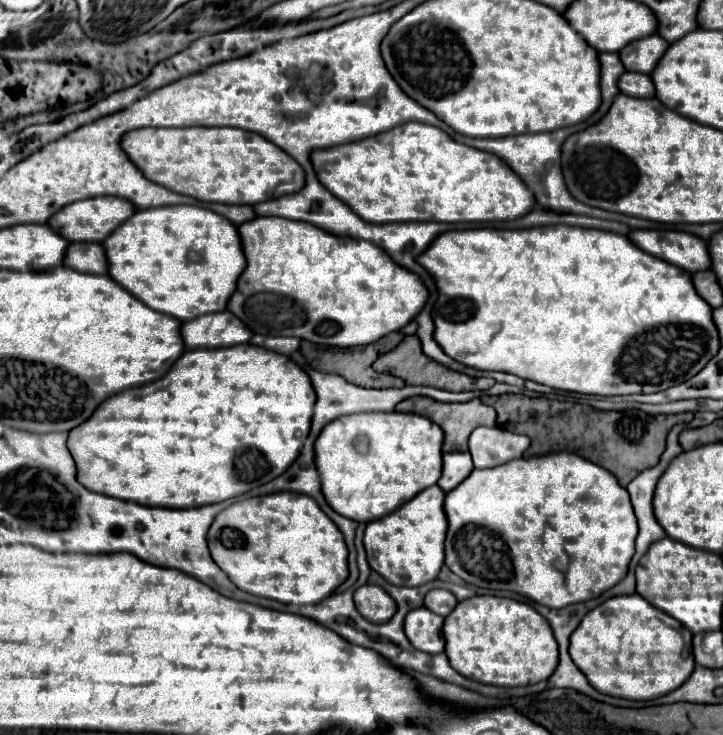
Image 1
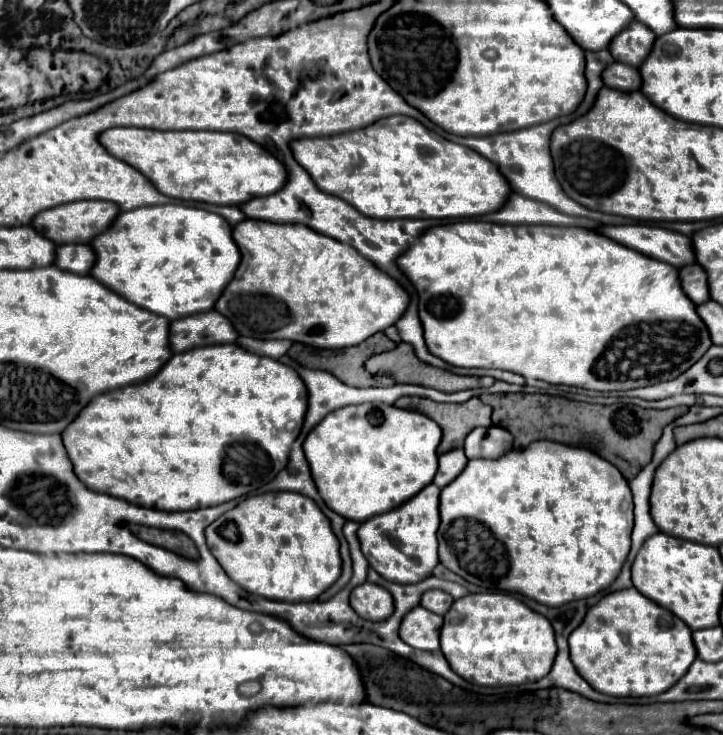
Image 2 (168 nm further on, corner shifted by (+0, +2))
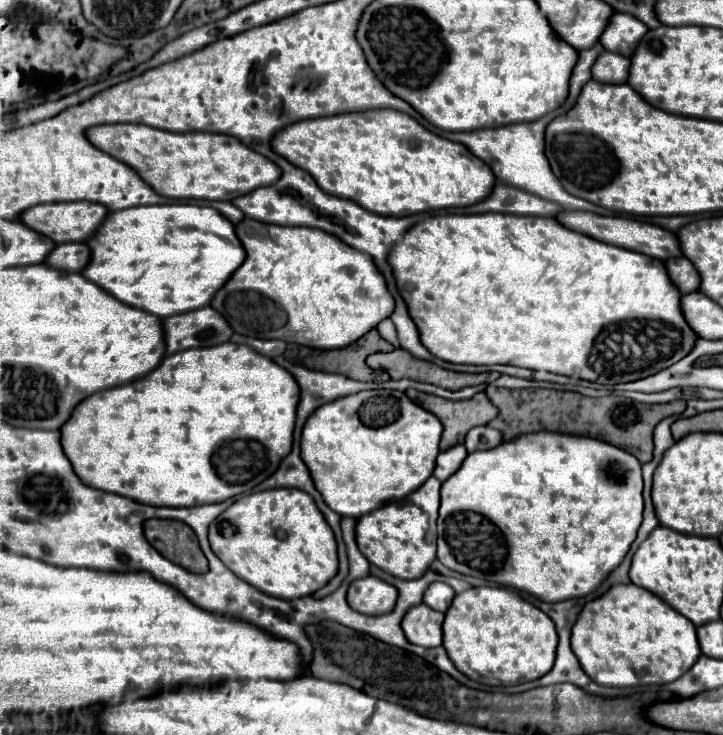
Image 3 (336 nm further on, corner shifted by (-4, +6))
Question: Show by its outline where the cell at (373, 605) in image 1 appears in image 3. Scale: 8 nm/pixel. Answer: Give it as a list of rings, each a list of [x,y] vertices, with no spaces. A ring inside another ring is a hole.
[[[364,576],[350,584],[346,592],[348,606],[360,614],[386,614],[394,610],[398,590],[376,576]]]

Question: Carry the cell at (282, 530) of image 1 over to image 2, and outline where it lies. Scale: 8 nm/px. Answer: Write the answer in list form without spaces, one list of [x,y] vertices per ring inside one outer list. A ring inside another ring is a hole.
[[[268,492],[242,500],[208,526],[206,542],[236,584],[270,600],[316,600],[342,574],[340,544],[330,520],[312,498],[296,492]]]

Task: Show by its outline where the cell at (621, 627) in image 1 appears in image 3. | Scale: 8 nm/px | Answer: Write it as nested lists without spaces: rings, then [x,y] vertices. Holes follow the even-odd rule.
[[[614,584],[582,608],[572,626],[572,652],[594,682],[616,688],[674,682],[702,654],[692,622],[636,584]]]

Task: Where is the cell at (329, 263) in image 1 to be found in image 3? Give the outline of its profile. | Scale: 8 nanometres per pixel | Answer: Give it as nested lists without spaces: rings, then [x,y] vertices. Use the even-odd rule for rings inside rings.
[[[248,218],[236,226],[236,234],[246,250],[246,260],[210,302],[228,318],[234,332],[332,350],[356,342],[392,314],[394,298],[372,258],[356,254],[340,238],[332,238],[324,230],[272,226]]]

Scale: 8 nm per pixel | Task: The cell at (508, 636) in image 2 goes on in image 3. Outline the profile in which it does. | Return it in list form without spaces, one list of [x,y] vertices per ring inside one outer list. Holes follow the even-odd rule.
[[[474,587],[456,594],[446,610],[442,628],[442,646],[454,666],[470,680],[486,686],[508,686],[538,680],[554,664],[558,646],[554,622],[508,587]]]

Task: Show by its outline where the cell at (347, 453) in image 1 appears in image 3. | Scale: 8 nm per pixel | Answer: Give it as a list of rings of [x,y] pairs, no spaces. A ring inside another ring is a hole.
[[[362,390],[336,398],[312,412],[302,430],[302,460],[310,470],[316,490],[322,494],[324,502],[340,516],[360,518],[384,504],[396,502],[426,482],[436,464],[438,442],[442,436],[442,426],[436,416],[414,404],[400,390]]]

